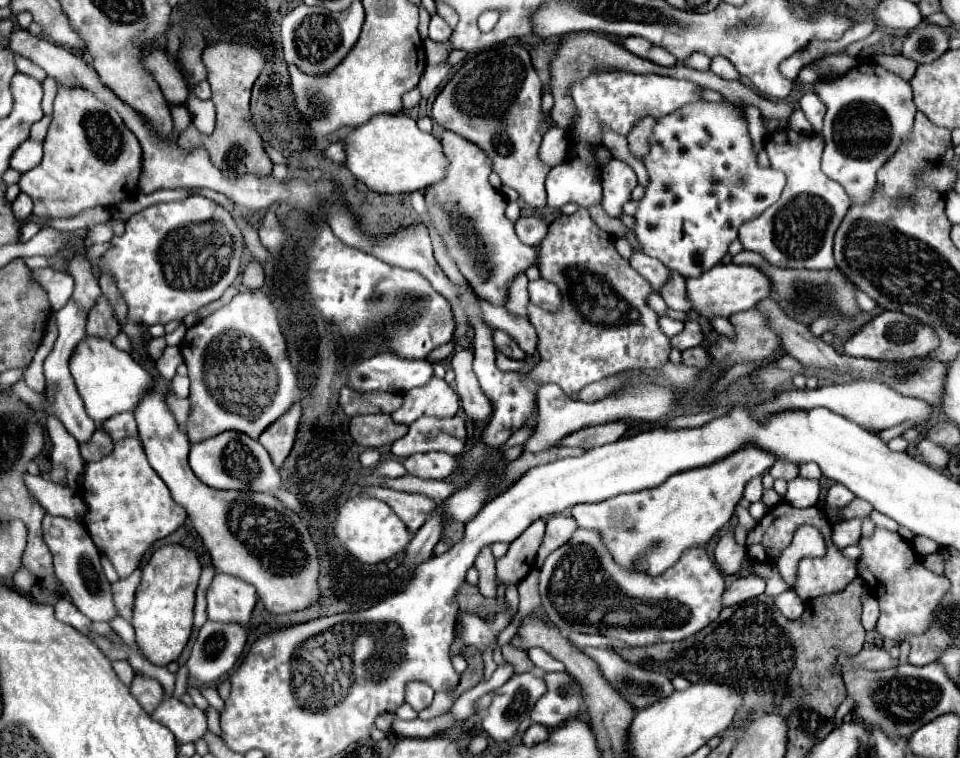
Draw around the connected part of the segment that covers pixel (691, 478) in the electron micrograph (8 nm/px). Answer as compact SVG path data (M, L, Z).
M744 448L714 466L674 474L654 490L638 494L620 494L598 504L572 508L572 516L586 530L596 530L612 560L634 572L658 576L678 562L688 548L706 546L708 540L728 524L734 506L742 498L748 480L774 466L772 454L758 448Z

